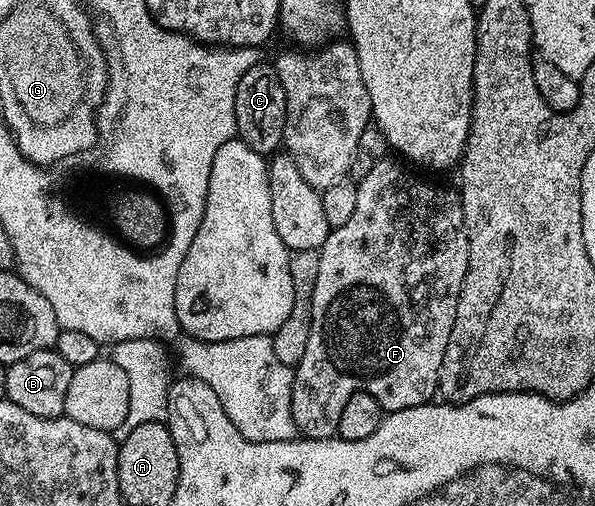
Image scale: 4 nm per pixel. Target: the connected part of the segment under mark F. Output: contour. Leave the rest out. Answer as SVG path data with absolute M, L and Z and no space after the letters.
M394 158L376 162L363 180L357 181L356 210L344 226L333 229L323 243L318 257L320 274L316 274L316 290L312 290L312 330L308 334L308 347L304 349L304 358L300 358L298 367L293 369L292 418L299 433L307 440L328 440L337 433L340 414L344 414L344 405L354 392L367 392L380 402L383 413L389 414L408 410L412 406L431 403L438 392L440 366L444 362L444 350L456 322L456 306L464 278L468 270L468 238L466 224L462 220L462 198L457 187L445 188L442 184L433 184L430 180L421 180L418 176L409 176Z

